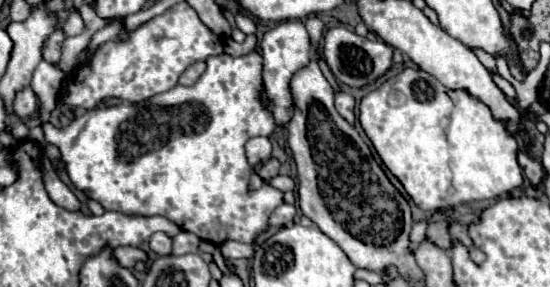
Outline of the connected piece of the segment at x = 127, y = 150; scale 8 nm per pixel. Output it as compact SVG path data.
M256 51L244 57L222 53L206 59L206 71L190 87L176 85L144 103L96 107L62 129L46 121L42 123L42 131L46 143L52 143L62 151L66 173L76 189L98 201L106 211L140 217L160 215L214 245L220 245L226 239L252 243L268 229L270 213L282 203L282 191L272 185L248 191L252 167L246 161L244 145L250 137L272 135L276 127L266 99L260 97L262 91L262 57Z

